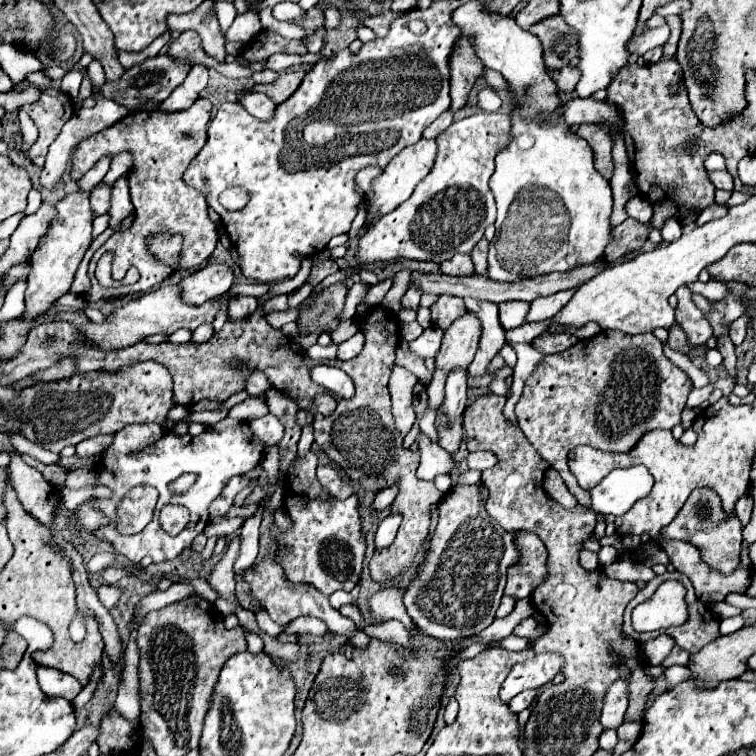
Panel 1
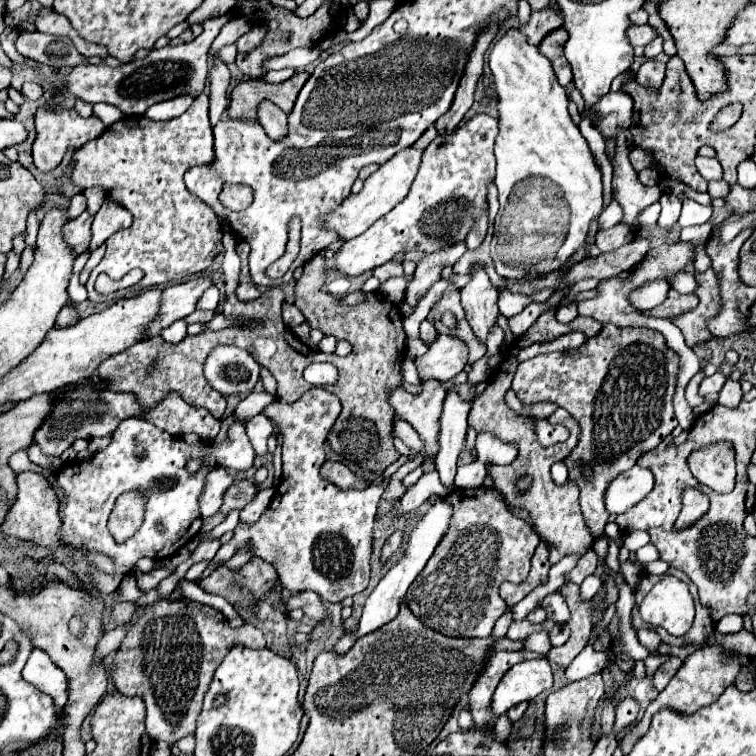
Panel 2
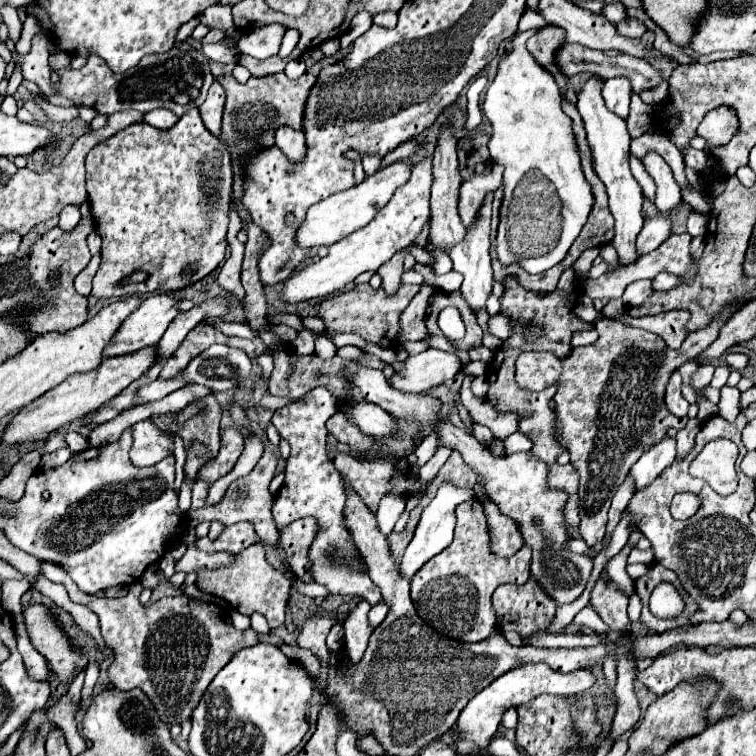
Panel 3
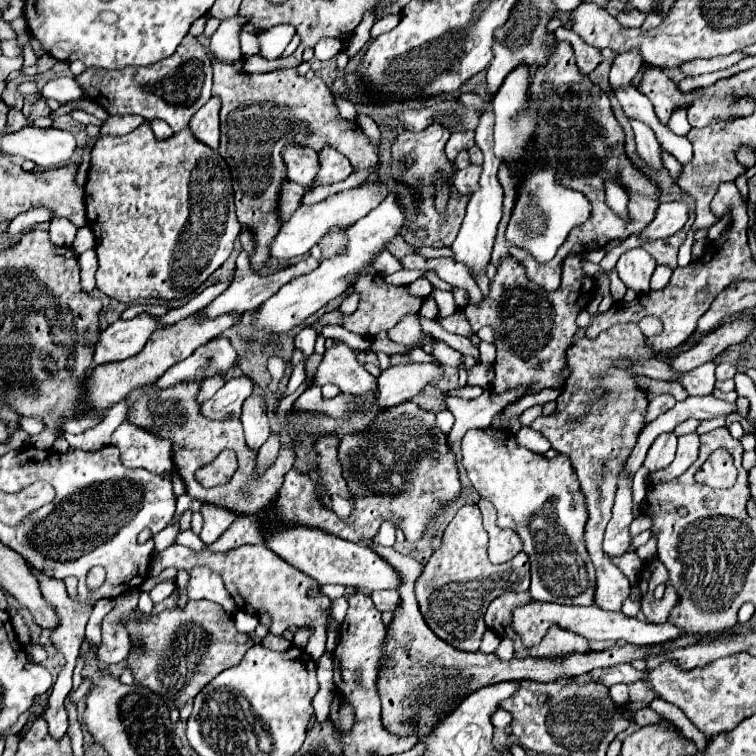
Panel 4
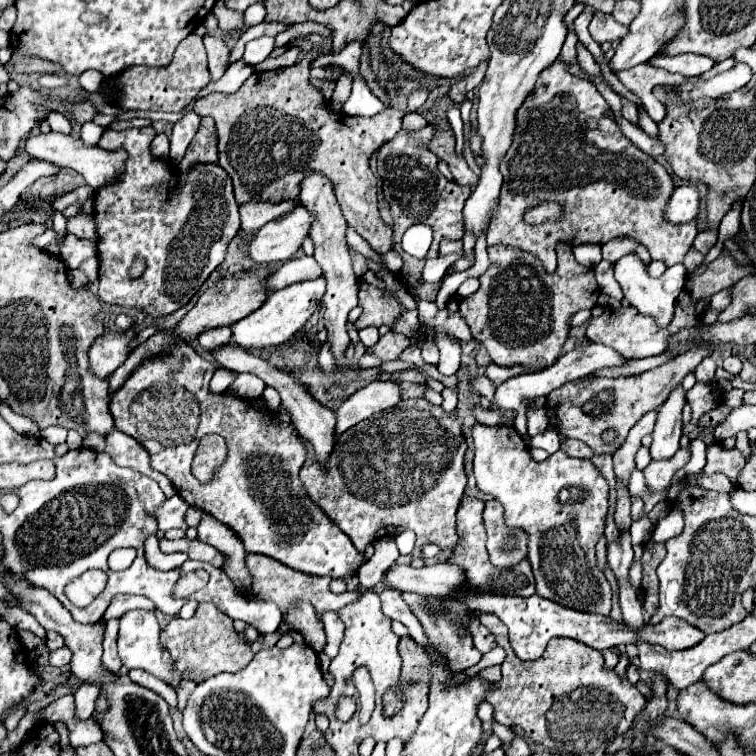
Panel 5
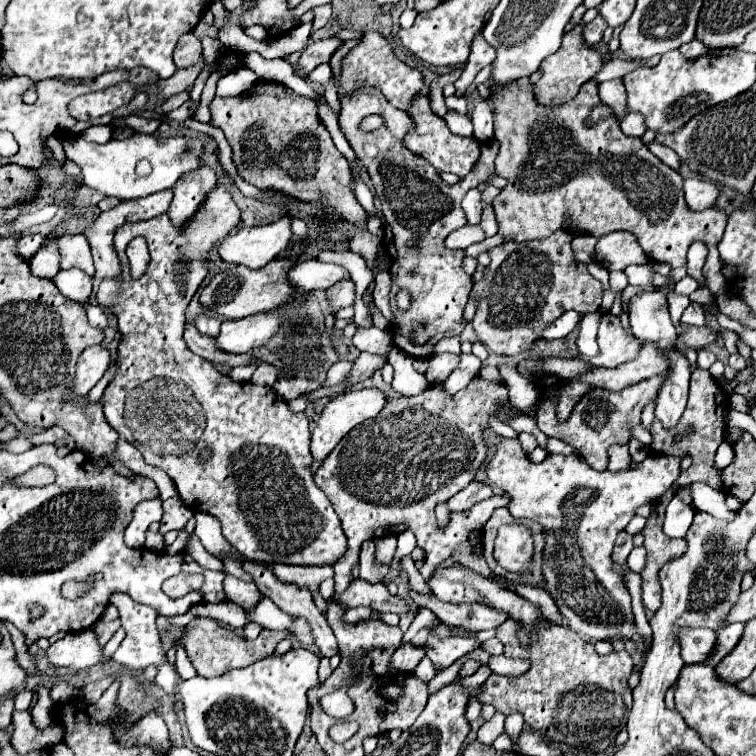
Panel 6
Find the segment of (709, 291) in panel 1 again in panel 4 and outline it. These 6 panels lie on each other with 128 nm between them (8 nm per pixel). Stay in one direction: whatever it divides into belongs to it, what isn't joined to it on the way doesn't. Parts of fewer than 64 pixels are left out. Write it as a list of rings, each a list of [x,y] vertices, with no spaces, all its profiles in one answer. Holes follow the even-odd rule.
[[[656,266],[654,274],[652,274],[652,280],[650,280],[650,288],[652,288],[652,290],[664,288],[664,286],[668,284],[670,276],[672,276],[672,270],[670,270],[668,266]]]

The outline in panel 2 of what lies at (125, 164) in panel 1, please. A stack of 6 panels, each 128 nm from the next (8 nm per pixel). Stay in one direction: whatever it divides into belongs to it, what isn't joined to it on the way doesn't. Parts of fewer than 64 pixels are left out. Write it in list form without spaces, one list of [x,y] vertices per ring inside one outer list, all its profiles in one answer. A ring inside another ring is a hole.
[[[92,186],[92,188],[86,188],[84,194],[88,198],[88,210],[96,214],[100,210],[100,204],[104,204],[106,200],[106,190],[102,186]]]

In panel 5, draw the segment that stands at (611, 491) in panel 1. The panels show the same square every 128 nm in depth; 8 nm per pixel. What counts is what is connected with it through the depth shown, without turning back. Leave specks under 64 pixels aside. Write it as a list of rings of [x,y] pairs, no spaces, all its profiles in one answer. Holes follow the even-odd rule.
[[[676,388],[668,400],[660,406],[660,416],[656,420],[656,428],[652,432],[650,456],[652,460],[670,460],[672,454],[680,448],[682,436],[682,406],[684,406],[684,390]]]

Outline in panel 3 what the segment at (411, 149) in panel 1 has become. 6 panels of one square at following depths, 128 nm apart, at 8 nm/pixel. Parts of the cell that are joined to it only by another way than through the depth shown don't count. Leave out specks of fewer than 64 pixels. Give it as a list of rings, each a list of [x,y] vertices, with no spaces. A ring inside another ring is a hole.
[[[398,160],[386,168],[380,168],[376,174],[366,176],[362,184],[356,184],[340,194],[332,194],[330,198],[322,200],[320,204],[314,204],[308,214],[304,224],[300,226],[298,234],[296,234],[296,244],[304,246],[304,248],[312,248],[312,246],[332,246],[334,242],[350,236],[352,232],[364,228],[386,204],[388,200],[394,196],[394,192],[406,184],[406,180],[412,174],[412,164],[406,160]]]

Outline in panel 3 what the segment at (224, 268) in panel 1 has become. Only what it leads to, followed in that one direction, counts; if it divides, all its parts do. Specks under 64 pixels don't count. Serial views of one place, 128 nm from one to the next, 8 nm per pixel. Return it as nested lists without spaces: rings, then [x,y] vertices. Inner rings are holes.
[[[166,292],[148,296],[144,304],[132,316],[128,316],[128,320],[124,320],[124,326],[120,326],[120,332],[116,332],[116,340],[108,344],[104,354],[110,358],[156,346],[168,324],[180,314],[180,300],[182,298]]]

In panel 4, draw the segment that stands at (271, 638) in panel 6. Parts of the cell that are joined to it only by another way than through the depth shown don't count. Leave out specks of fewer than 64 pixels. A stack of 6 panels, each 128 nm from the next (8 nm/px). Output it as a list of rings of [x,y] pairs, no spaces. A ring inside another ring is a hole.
[[[188,600],[184,608],[176,606],[160,614],[140,614],[134,610],[124,620],[124,628],[132,640],[126,664],[134,680],[158,694],[170,710],[182,710],[216,674],[236,666],[244,652],[254,645],[248,634],[240,634],[234,628],[230,612],[208,600]]]

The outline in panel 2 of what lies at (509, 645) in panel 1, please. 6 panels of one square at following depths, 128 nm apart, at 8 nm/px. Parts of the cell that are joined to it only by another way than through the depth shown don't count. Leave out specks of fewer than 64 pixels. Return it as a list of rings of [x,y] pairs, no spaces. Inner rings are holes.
[[[536,632],[536,634],[530,634],[530,636],[524,640],[524,650],[546,654],[546,652],[548,652],[548,648],[550,648],[548,632]]]

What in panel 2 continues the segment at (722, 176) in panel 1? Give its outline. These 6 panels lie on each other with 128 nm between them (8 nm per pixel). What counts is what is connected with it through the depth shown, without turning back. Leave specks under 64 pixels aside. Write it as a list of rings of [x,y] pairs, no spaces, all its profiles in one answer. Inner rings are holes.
[[[696,158],[696,168],[704,180],[722,180],[722,166],[716,158]]]

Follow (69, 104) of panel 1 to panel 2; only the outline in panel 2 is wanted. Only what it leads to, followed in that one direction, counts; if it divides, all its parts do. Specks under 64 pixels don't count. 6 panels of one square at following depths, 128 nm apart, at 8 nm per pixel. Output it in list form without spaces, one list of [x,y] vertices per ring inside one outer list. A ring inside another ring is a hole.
[[[55,92],[52,99],[46,106],[38,108],[36,116],[34,116],[34,126],[36,126],[36,140],[32,146],[32,154],[34,154],[34,164],[38,170],[48,172],[52,168],[56,168],[68,148],[80,148],[82,144],[86,144],[88,140],[100,136],[100,132],[104,132],[104,124],[100,118],[90,116],[90,118],[82,118],[80,114],[76,114],[76,110],[68,110],[64,108],[64,95]]]

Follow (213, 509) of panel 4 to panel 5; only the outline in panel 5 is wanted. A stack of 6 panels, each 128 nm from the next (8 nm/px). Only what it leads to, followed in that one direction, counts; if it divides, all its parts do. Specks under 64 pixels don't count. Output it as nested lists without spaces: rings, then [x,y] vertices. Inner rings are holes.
[[[202,514],[198,526],[198,540],[214,546],[218,552],[228,556],[228,568],[224,572],[232,578],[236,588],[240,588],[240,580],[244,580],[244,546],[238,536],[222,522],[218,522],[212,514]]]

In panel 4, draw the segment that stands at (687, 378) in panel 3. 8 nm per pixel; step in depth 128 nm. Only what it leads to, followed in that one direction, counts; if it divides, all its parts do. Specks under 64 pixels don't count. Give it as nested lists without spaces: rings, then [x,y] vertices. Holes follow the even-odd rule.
[[[646,316],[639,322],[639,328],[646,336],[656,336],[662,332],[662,322],[656,316]]]

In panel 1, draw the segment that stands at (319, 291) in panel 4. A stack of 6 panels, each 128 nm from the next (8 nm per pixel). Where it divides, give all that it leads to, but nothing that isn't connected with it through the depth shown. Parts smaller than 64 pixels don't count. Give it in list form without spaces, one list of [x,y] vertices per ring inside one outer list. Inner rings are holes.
[[[506,98],[497,111],[482,112],[482,114],[474,114],[474,116],[470,116],[470,118],[458,120],[458,122],[454,122],[450,128],[446,128],[446,130],[436,138],[436,142],[438,142],[438,156],[436,156],[436,164],[434,164],[432,172],[430,172],[430,174],[416,186],[414,194],[412,194],[406,202],[402,202],[394,212],[384,214],[384,216],[378,220],[376,226],[368,228],[368,232],[366,232],[364,236],[360,236],[360,244],[358,244],[358,246],[360,246],[360,250],[358,250],[360,264],[362,264],[362,262],[368,264],[368,262],[378,262],[378,260],[392,260],[392,258],[432,260],[432,262],[436,262],[436,264],[442,264],[444,260],[452,258],[454,252],[472,252],[472,248],[482,240],[484,230],[496,222],[496,206],[494,206],[494,196],[492,196],[492,192],[490,192],[490,188],[488,188],[488,180],[490,180],[490,176],[492,176],[492,172],[494,172],[494,158],[496,158],[496,154],[498,154],[500,150],[504,150],[504,148],[510,144],[510,140],[512,140],[512,134],[510,134],[510,118],[507,118],[507,113],[511,113],[512,108],[511,98]]]

